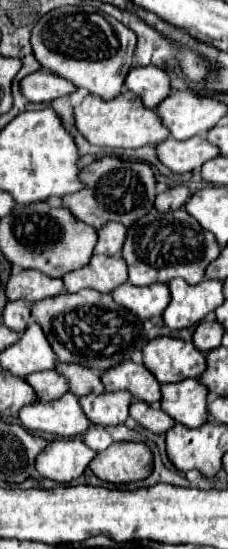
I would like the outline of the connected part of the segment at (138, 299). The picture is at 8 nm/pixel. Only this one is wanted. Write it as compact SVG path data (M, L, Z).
M126 281L110 295L116 303L122 303L122 307L134 311L134 315L138 315L140 319L162 315L162 311L170 303L170 291L164 283L152 283L150 287L134 287Z

